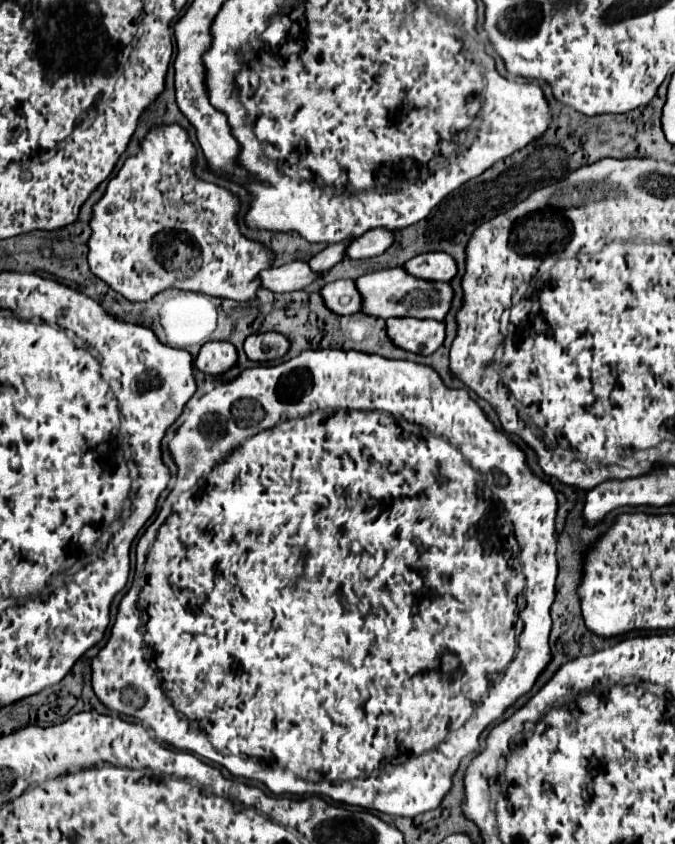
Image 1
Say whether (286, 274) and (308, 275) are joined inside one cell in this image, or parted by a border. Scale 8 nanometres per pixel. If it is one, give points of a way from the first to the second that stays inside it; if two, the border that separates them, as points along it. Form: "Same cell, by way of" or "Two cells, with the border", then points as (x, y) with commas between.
Same cell, by way of (297, 273)

